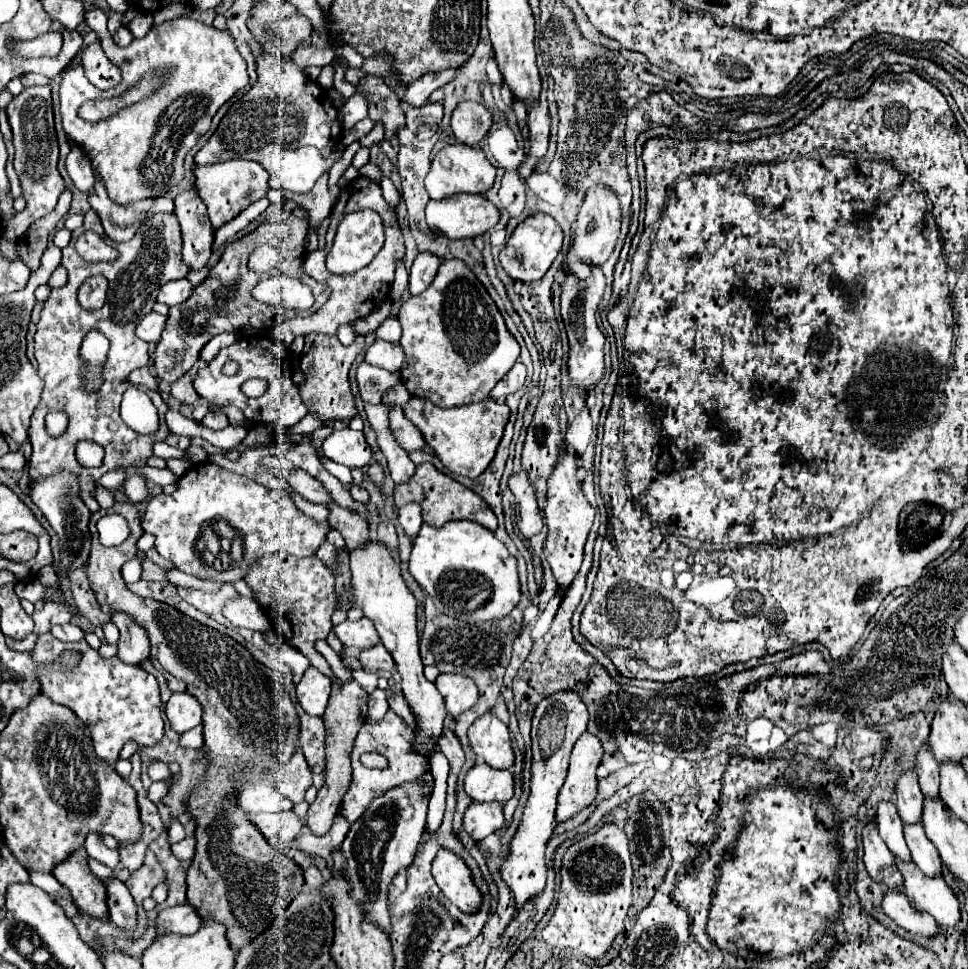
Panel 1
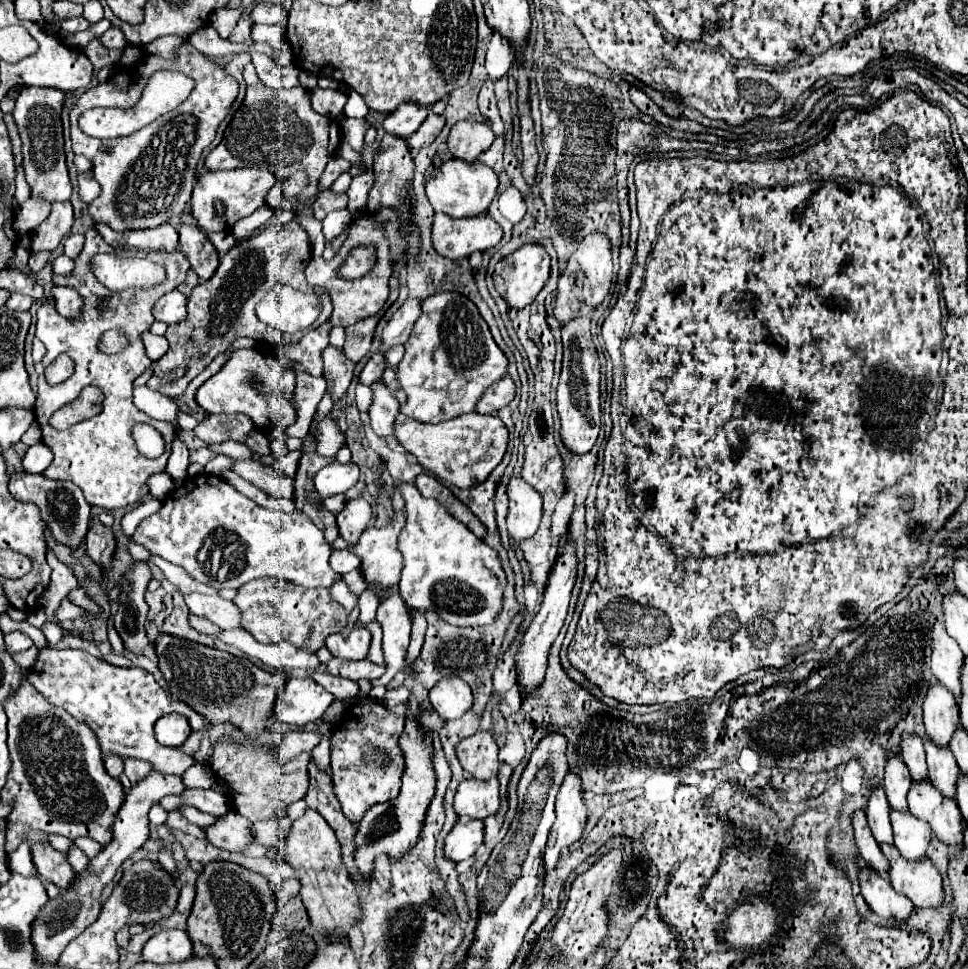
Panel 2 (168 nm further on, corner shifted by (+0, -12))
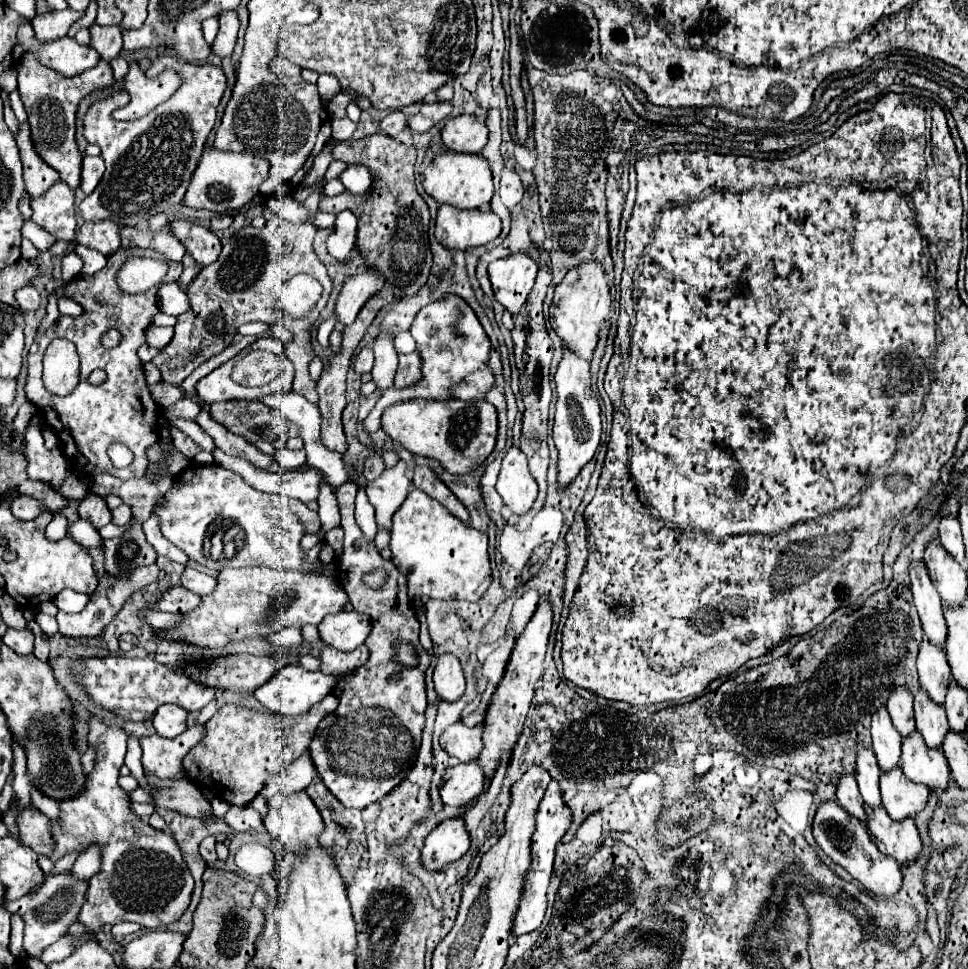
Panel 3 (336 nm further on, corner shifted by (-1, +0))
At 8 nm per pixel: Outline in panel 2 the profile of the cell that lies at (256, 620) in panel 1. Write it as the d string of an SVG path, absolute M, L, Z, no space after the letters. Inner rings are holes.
M190 594L184 600L194 616L208 618L222 630L240 630L242 628L242 612L230 600L224 600L220 596L204 596L204 594Z

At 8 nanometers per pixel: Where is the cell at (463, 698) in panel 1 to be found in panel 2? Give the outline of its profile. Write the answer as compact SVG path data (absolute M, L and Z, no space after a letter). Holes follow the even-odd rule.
M450 676L450 678L442 678L430 690L430 704L444 720L454 720L472 708L474 696L468 684L464 684L458 676L456 678Z

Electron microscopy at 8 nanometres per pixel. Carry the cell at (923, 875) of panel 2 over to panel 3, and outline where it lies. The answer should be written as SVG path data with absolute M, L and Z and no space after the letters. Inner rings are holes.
M865 804L863 808L867 814L867 830L883 854L893 856L901 866L913 862L919 856L921 838L911 818L897 822L883 806L871 808Z

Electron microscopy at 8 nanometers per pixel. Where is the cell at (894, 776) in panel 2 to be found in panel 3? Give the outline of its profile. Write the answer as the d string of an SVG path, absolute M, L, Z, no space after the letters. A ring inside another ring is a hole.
M885 706L877 708L871 716L871 736L873 736L873 752L881 768L893 768L899 764L899 740L901 734L891 724L889 712Z

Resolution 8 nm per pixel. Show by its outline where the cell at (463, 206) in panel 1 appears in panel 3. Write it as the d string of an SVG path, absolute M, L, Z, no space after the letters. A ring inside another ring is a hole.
M439 206L435 220L435 238L441 246L467 250L493 242L501 234L501 220L493 212L457 210Z

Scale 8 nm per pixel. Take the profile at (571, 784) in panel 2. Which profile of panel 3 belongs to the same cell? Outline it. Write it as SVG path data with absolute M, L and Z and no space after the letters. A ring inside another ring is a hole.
M549 782L545 796L537 808L535 814L535 832L531 836L531 866L525 874L525 882L523 882L523 896L519 900L519 912L515 912L515 922L513 922L513 936L521 936L521 934L529 934L533 930L537 930L543 922L545 916L545 908L547 908L547 886L549 886L549 878L551 878L551 870L553 870L553 856L555 856L555 846L557 842L565 836L565 832L569 830L571 824L571 810L565 806L565 802L561 800L561 792L559 786L555 782Z

